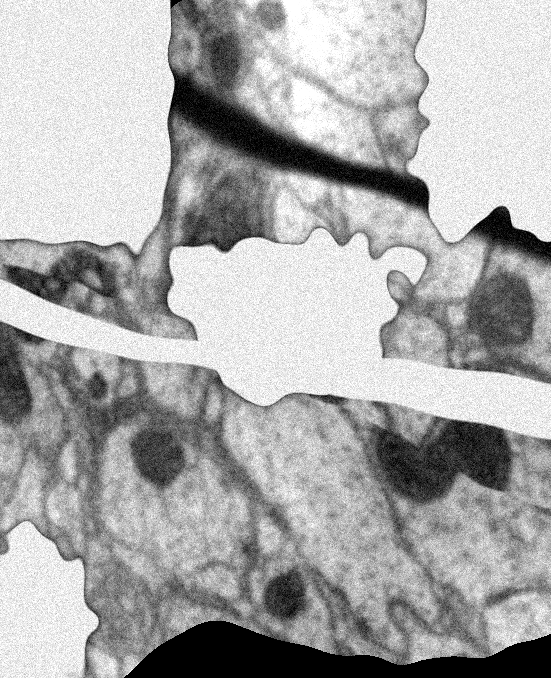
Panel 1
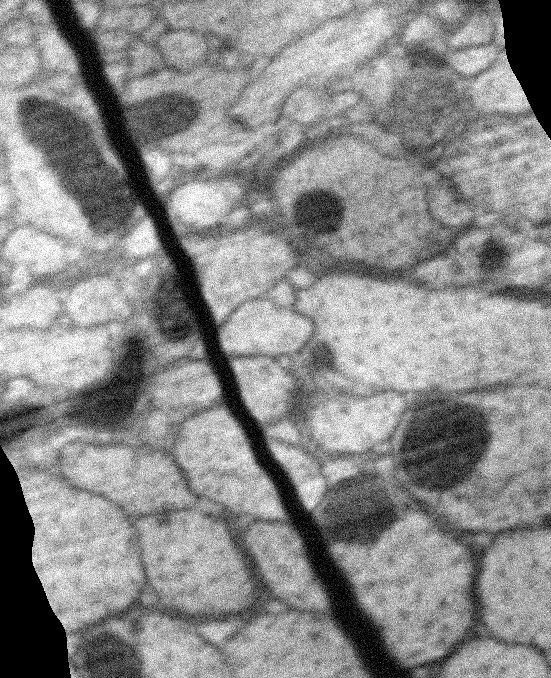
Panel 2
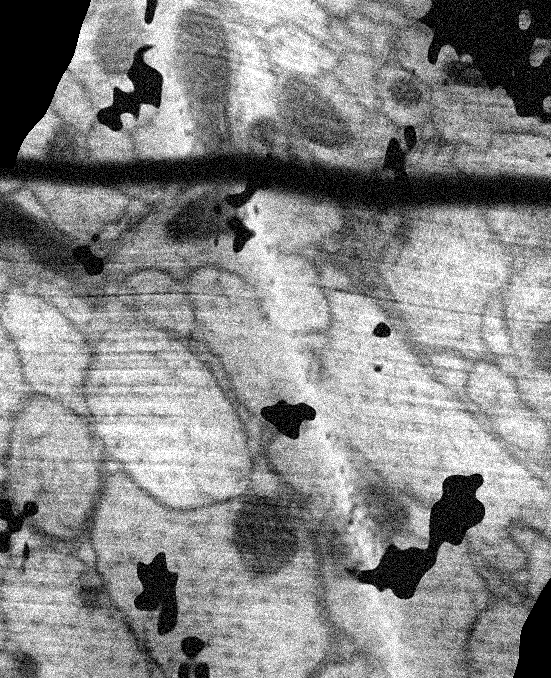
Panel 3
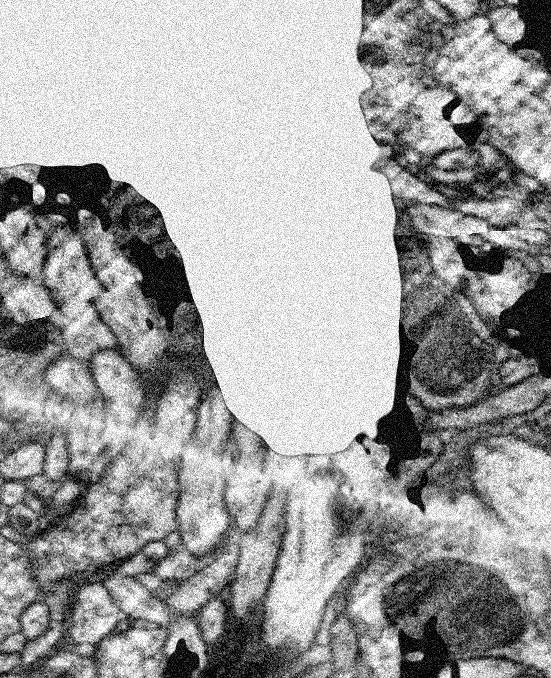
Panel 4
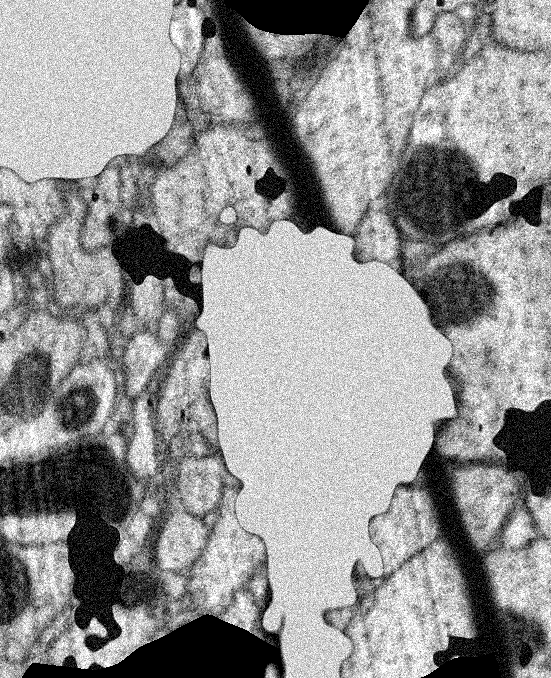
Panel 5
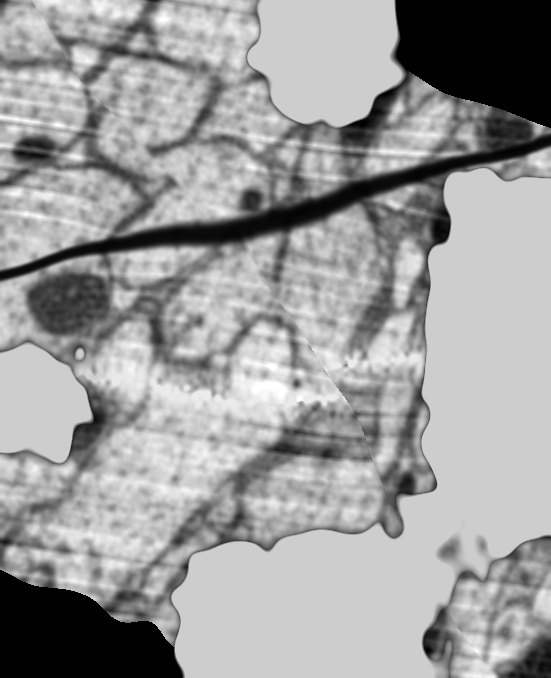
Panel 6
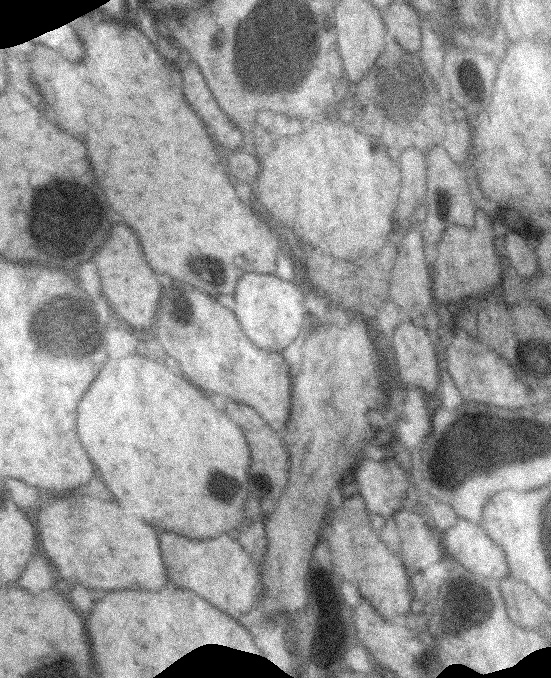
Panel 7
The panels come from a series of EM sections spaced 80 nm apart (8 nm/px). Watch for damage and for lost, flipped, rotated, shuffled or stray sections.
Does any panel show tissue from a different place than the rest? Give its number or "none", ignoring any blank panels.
4

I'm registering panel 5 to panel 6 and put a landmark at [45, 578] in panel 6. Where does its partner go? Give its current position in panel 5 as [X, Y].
[420, 23]

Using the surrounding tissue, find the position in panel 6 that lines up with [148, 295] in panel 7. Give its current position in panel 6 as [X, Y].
[137, 352]

